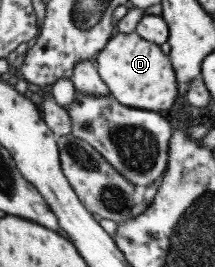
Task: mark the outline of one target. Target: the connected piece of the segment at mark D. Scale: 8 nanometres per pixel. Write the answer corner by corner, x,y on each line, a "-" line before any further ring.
118,32
93,59
108,94
119,104
155,113
166,111
175,104
178,97
177,81
168,56
159,49
159,45
143,40
134,32

